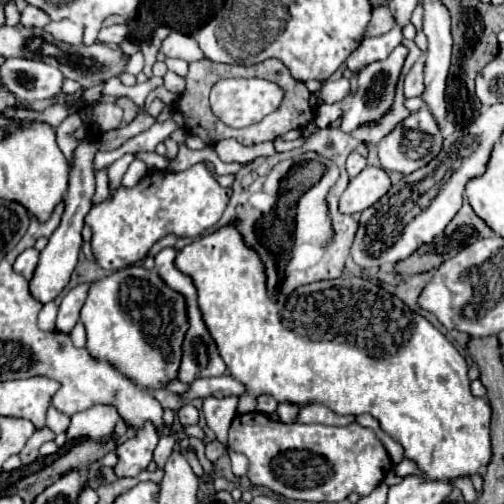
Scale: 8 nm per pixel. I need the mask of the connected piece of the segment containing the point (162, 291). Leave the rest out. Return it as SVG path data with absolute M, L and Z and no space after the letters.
M134 265L92 281L80 311L80 321L86 327L86 349L92 357L112 361L112 365L140 387L164 387L168 379L176 379L176 369L180 367L180 345L188 329L184 297L168 289L154 269L148 271Z

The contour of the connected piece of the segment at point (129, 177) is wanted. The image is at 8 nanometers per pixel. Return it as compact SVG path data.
M134 159L134 161L130 163L124 179L122 179L122 185L136 185L136 181L140 181L140 177L144 177L146 171L148 171L148 169L146 169L146 163L144 163L142 159Z

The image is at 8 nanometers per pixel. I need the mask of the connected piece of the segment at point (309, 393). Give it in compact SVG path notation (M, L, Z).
M226 225L222 229L218 229L212 235L200 237L194 243L186 245L178 257L176 257L176 267L190 275L194 279L194 285L198 289L198 305L200 311L204 313L204 323L208 325L208 331L212 333L218 351L230 371L230 375L240 381L246 387L246 393L240 397L238 403L238 411L240 413L250 413L256 409L256 399L260 395L272 395L278 403L294 403L294 405L308 405L308 403L322 403L326 407L330 407L332 411L340 413L340 415L360 415L360 413L372 413L382 429L402 445L404 449L404 457L414 461L418 465L418 469L434 481L452 481L456 477L468 477L468 475L476 475L482 467L486 467L492 459L492 449L490 449L490 405L486 399L476 399L470 393L470 381L468 381L468 365L464 361L464 357L458 353L458 349L432 325L428 323L422 315L414 313L412 309L408 309L408 305L404 305L398 297L390 295L388 291L384 291L380 285L364 279L364 277L348 277L348 279L332 279L332 281L318 281L318 283L310 283L306 287L300 287L296 291L292 291L288 297L278 297L278 301L272 301L266 293L266 283L264 283L264 265L262 261L256 257L256 253L252 253L252 249L248 249L238 233L238 229L234 225Z

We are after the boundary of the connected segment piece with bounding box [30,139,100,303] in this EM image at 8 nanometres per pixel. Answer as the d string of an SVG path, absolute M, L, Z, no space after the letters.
M84 139L80 143L80 149L76 149L76 157L74 157L74 163L70 169L70 185L68 185L68 193L66 193L66 209L62 215L62 223L52 233L48 245L40 251L38 267L34 271L34 277L30 279L30 295L36 297L36 301L40 301L40 303L54 301L60 295L60 291L68 285L70 275L78 263L78 253L80 253L80 245L82 245L80 231L84 225L84 217L92 207L92 195L94 195L92 157L96 155L96 149L100 149L100 143L90 141L90 139Z

